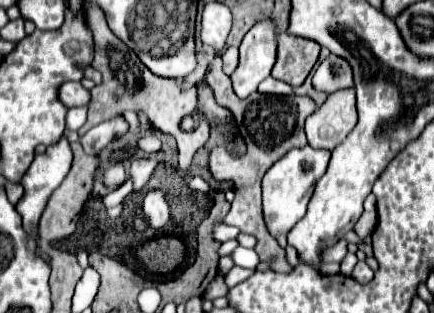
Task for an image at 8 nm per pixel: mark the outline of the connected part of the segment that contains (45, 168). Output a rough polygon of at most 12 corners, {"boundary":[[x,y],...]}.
{"boundary":[[63,136],[37,154],[17,204],[37,238],[45,200],[63,182],[73,152]]}

